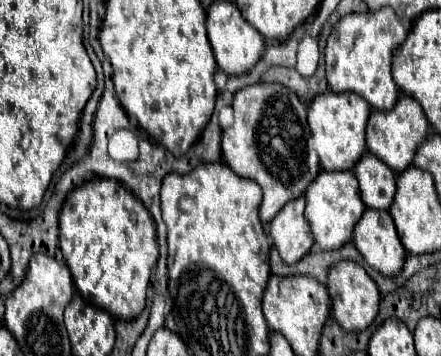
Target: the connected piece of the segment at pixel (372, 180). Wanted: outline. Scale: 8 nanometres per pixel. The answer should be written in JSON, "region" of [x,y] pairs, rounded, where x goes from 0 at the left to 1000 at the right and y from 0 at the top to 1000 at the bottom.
{"region":[[[837,427],[819,438],[800,483],[814,506],[828,579],[846,590],[882,590],[882,573],[891,573],[891,551],[900,534],[896,483]]]}

